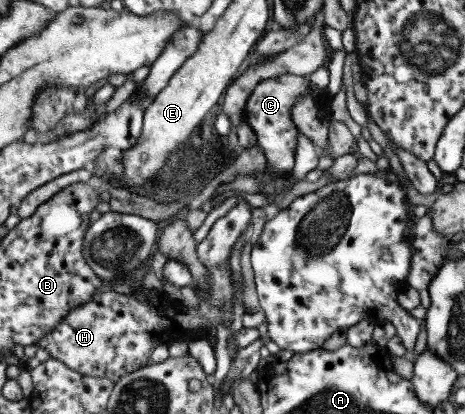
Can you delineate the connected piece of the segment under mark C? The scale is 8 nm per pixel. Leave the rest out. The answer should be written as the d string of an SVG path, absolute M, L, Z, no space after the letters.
M282 74L260 82L250 94L244 108L244 121L254 130L256 145L266 156L268 175L288 175L294 169L296 146L298 146L298 127L294 124L291 111L314 85L305 77L296 74Z

